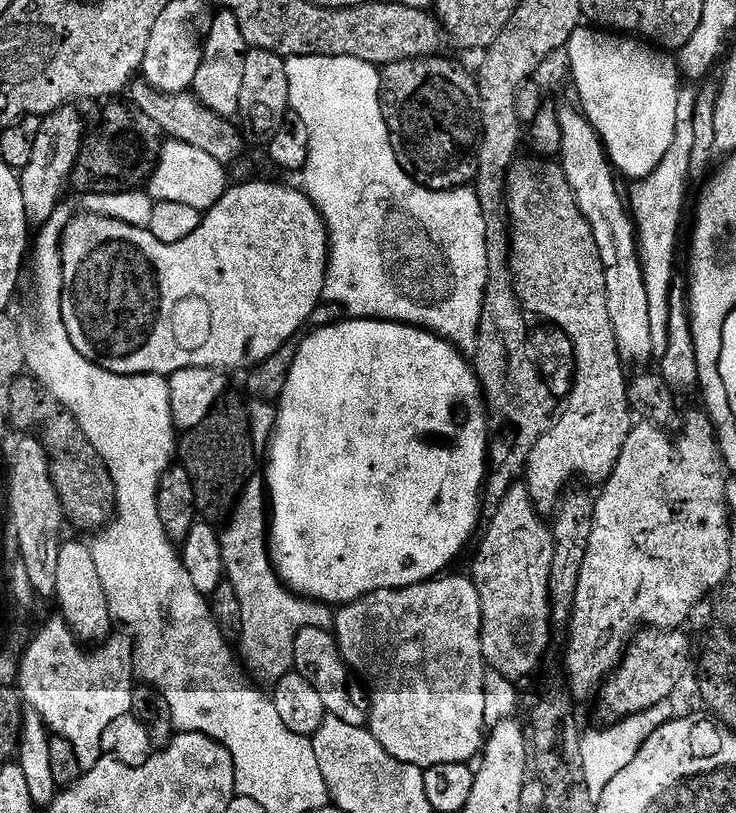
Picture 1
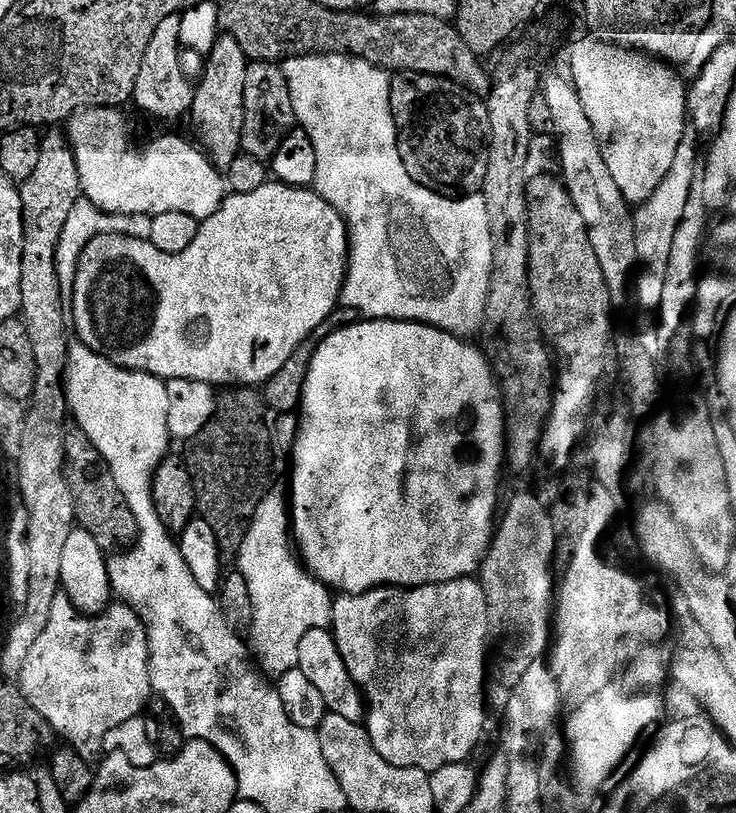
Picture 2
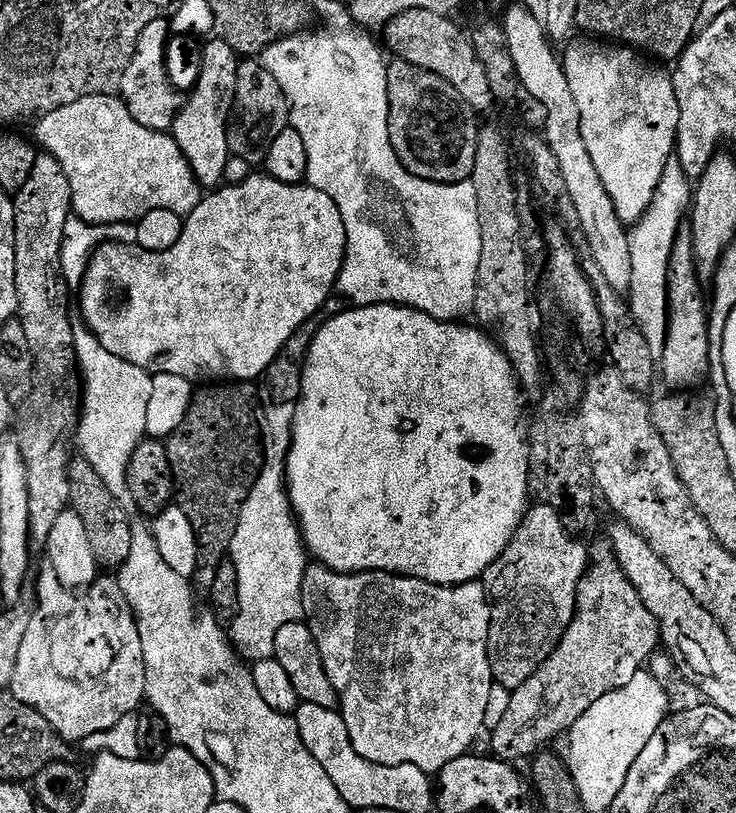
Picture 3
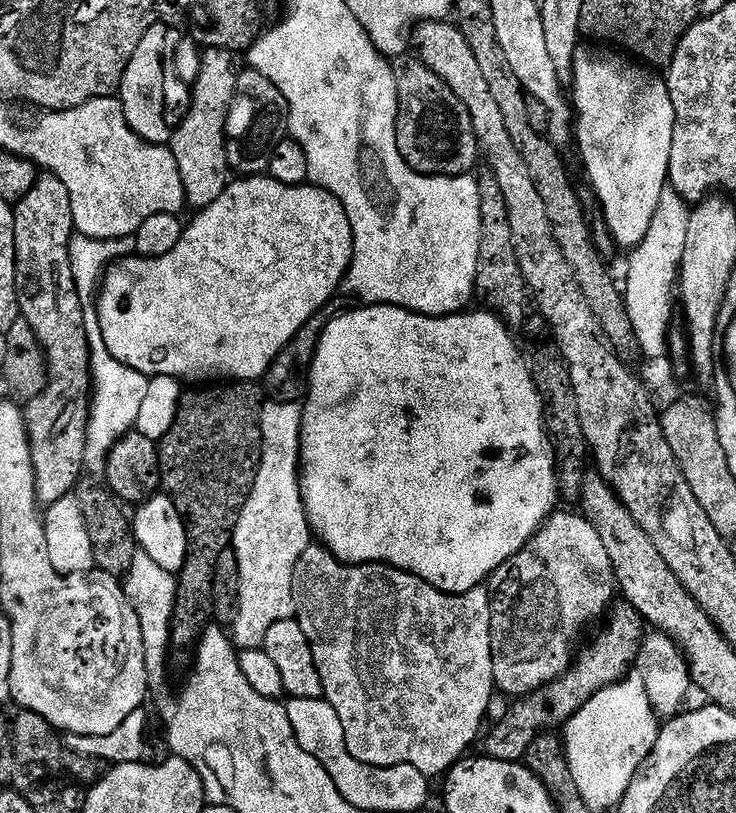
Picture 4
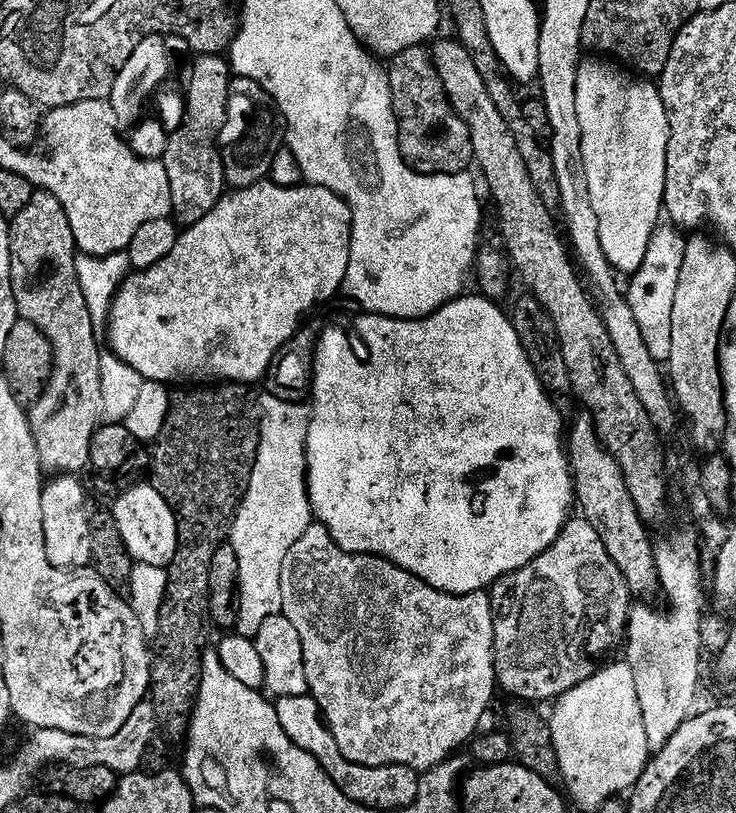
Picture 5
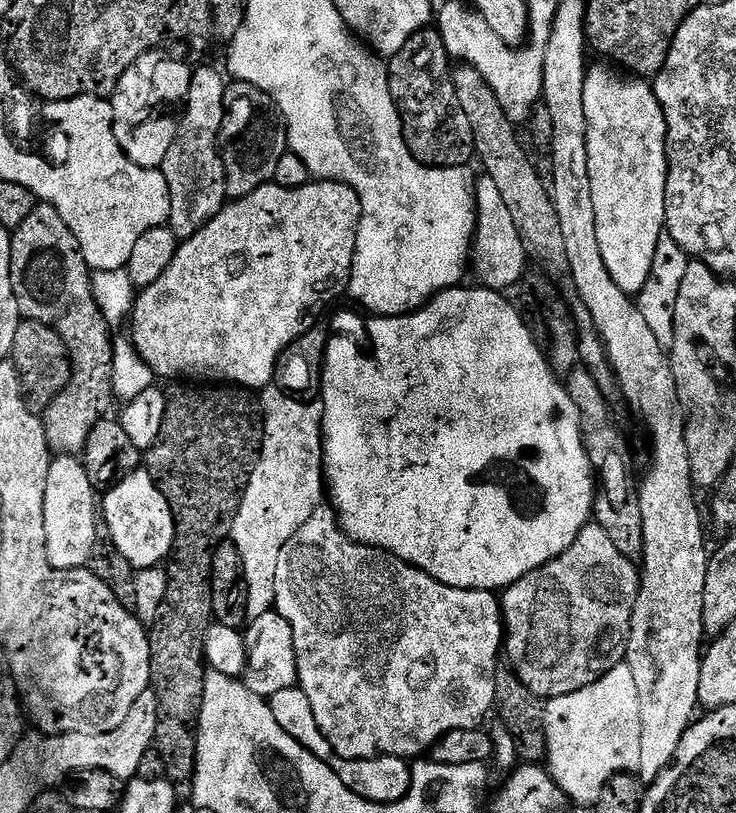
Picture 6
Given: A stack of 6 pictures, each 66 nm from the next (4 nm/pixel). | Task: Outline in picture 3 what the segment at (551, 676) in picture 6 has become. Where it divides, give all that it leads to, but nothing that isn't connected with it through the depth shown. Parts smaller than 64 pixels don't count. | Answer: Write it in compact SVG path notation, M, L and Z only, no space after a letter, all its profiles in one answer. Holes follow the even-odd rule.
M539 502L533 503L528 511L524 514L524 520L518 526L518 530L510 542L506 546L506 550L502 550L502 554L495 560L489 568L484 571L482 583L484 590L488 594L489 601L492 606L492 618L495 621L492 624L492 679L500 688L511 690L522 686L522 682L526 682L526 678L530 678L530 674L534 674L534 670L538 670L538 666L542 666L542 662L546 662L546 658L550 658L550 654L558 647L560 640L566 634L566 630L570 626L570 622L576 613L576 591L580 585L580 579L584 577L585 572L590 567L590 548L587 548L580 540L575 540L574 537L568 536L569 525L562 519L560 513L555 512L548 504Z

